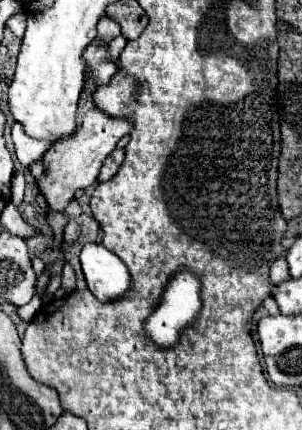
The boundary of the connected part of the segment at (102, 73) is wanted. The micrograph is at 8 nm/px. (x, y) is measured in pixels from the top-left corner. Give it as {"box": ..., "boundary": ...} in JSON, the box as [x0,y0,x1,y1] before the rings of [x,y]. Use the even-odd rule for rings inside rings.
{"box":[84,41,116,87],"boundary":[[[92,41],[86,51],[84,51],[84,63],[86,63],[86,71],[88,71],[88,81],[94,83],[96,87],[108,85],[112,75],[116,73],[116,63],[112,63],[108,59],[106,53],[106,45],[98,45],[98,41]]]}

